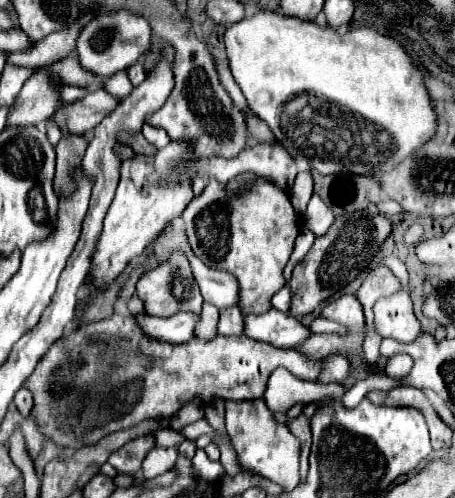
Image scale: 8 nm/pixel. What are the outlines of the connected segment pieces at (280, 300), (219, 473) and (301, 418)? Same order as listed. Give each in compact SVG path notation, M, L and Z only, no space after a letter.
M284 286L276 296L272 296L272 308L280 312L288 312L290 308L290 288L288 286Z
M197 449L192 465L196 473L207 482L215 481L224 475L224 468L219 461L211 461L203 449Z
M298 414L288 422L290 432L300 440L300 476L304 480L308 472L308 454L310 454L310 442L312 442L312 432L310 432L310 418L304 414Z

